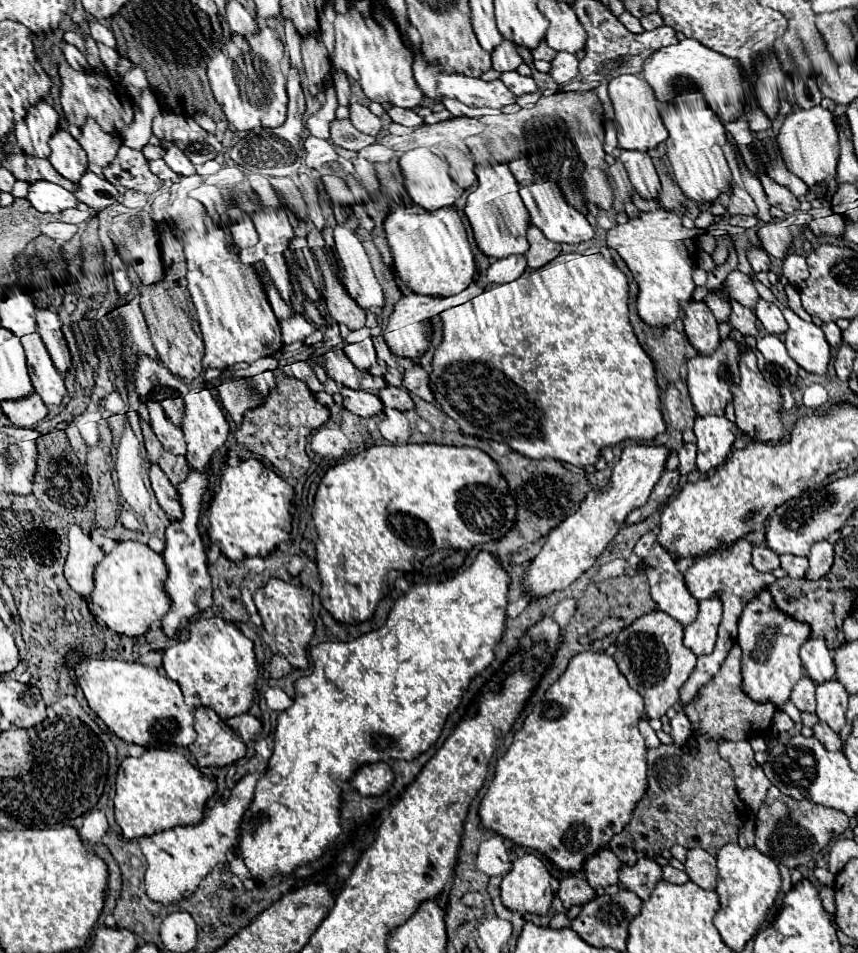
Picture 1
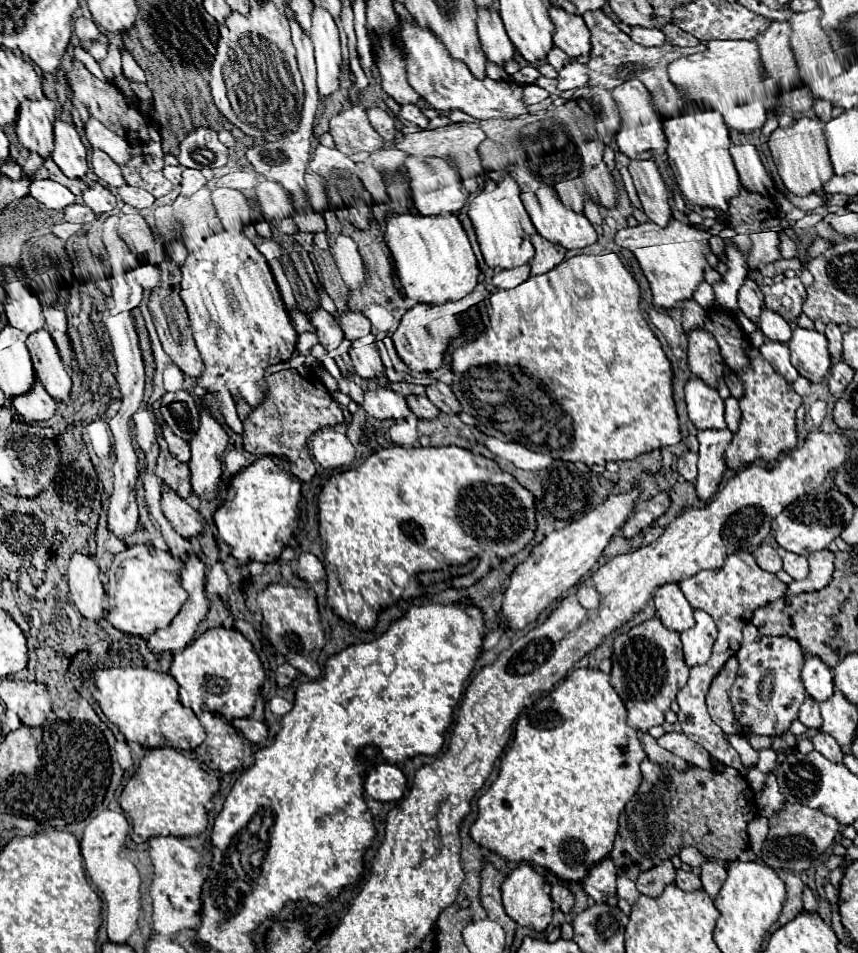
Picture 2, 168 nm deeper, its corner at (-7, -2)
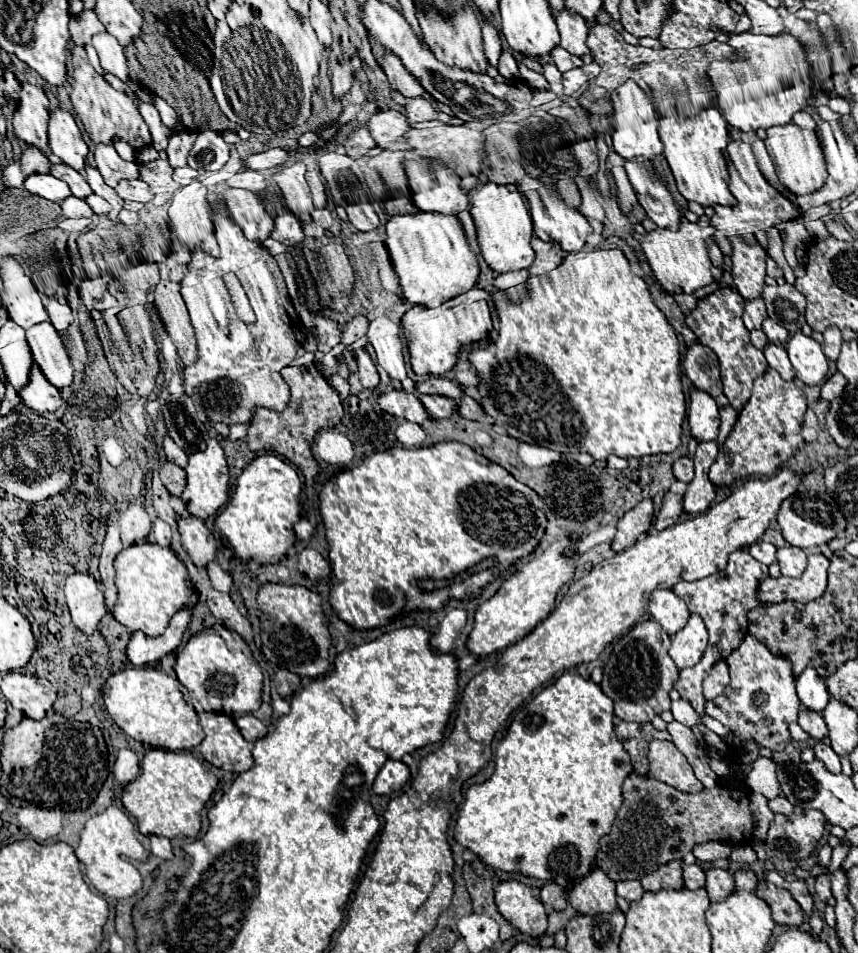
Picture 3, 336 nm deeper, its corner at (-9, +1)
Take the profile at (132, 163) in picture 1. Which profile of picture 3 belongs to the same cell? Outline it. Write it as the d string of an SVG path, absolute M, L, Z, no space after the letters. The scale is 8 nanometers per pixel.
M154 160L154 162L146 162L146 164L138 164L140 166L140 180L146 182L154 194L154 202L156 204L164 204L172 198L172 194L178 190L176 182L172 180L172 168L168 164L168 160Z

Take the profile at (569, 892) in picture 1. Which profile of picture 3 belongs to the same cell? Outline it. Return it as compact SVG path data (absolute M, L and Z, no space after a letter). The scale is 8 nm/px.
M546 882L540 890L540 900L546 904L546 906L552 906L554 910L564 910L568 906L568 900L566 900L566 892L556 884L556 882Z

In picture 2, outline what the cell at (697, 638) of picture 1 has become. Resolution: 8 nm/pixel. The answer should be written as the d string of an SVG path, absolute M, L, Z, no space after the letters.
M694 611L696 625L692 629L686 629L680 633L682 647L684 647L684 661L688 667L702 665L712 655L712 645L716 639L716 625L714 619L706 611Z

